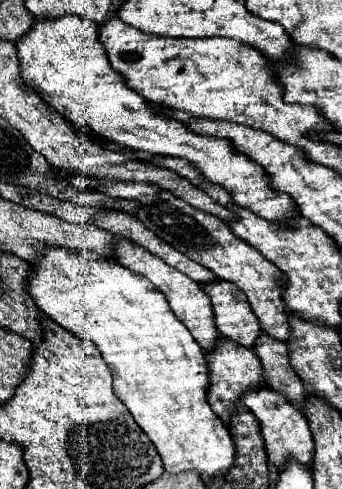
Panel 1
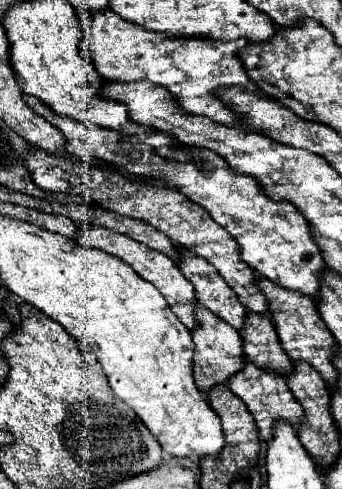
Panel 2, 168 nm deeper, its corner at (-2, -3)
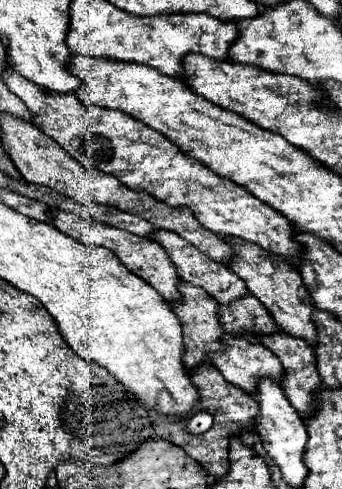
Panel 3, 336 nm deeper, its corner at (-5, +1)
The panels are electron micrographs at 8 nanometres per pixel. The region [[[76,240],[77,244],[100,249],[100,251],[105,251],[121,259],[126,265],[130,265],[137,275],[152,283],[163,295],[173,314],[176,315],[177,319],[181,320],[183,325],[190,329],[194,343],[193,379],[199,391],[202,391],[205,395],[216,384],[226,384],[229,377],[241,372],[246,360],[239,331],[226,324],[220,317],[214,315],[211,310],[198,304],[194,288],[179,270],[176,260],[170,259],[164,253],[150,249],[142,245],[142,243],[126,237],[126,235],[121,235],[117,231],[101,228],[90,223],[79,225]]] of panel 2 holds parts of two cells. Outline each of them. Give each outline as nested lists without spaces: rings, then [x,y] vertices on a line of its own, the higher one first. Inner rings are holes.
[[[84,223],[79,225],[77,244],[85,247],[93,247],[94,249],[100,249],[110,255],[114,255],[118,259],[121,259],[126,265],[130,265],[133,271],[137,273],[145,281],[152,283],[155,288],[163,295],[169,308],[176,315],[177,319],[181,320],[181,323],[188,327],[190,330],[195,329],[197,320],[195,320],[194,309],[198,305],[197,298],[195,298],[194,288],[190,285],[179,267],[176,260],[170,259],[164,253],[150,249],[142,243],[121,235],[117,231],[112,229],[101,228],[90,223]]]
[[[198,304],[194,309],[196,327],[190,330],[194,343],[193,354],[193,379],[195,386],[204,395],[216,384],[226,384],[229,377],[237,372],[241,372],[245,365],[243,354],[243,343],[239,331],[231,325],[226,324],[220,317]]]

